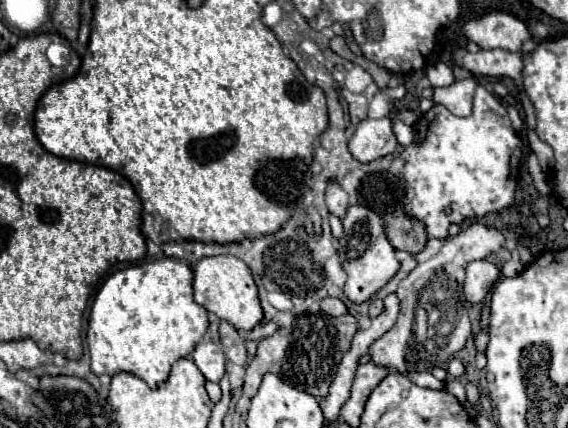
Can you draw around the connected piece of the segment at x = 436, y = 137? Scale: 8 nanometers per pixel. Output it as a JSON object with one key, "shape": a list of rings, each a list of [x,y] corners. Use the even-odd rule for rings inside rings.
{"shape":[[[481,84],[475,90],[473,112],[467,118],[451,114],[445,106],[433,106],[417,122],[417,142],[409,144],[401,156],[405,158],[403,178],[407,182],[403,204],[407,212],[425,224],[429,238],[447,238],[451,224],[465,218],[499,212],[513,204],[515,176],[511,176],[513,148],[519,148],[519,160],[525,144],[511,126],[503,104]]]}

